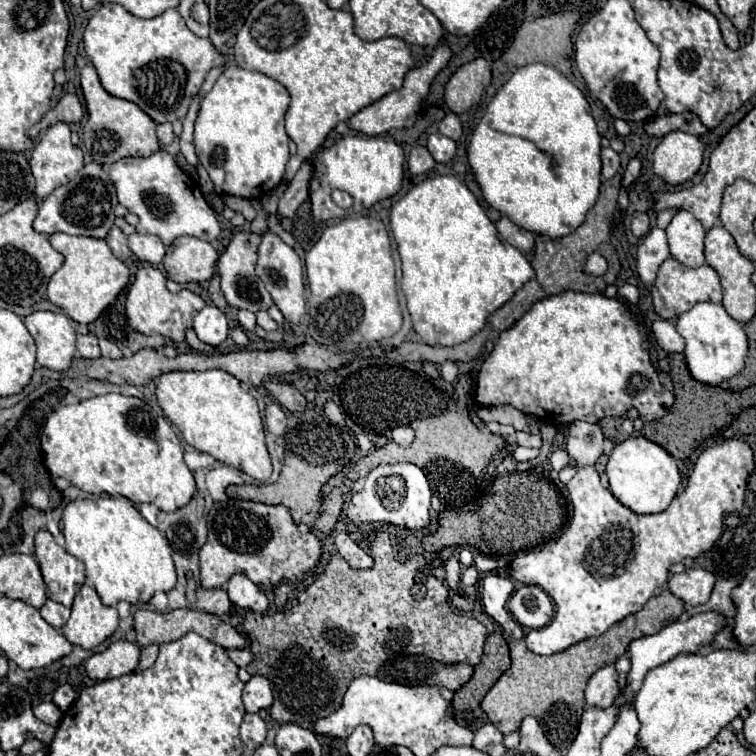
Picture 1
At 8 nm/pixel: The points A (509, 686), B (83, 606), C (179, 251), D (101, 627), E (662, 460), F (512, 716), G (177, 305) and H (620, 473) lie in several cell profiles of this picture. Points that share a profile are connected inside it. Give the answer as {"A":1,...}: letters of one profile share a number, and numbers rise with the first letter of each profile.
{"A":1,"B":2,"C":3,"D":2,"E":4,"F":1,"G":5,"H":4}

